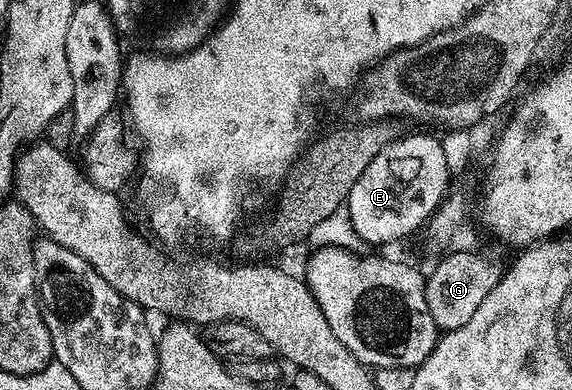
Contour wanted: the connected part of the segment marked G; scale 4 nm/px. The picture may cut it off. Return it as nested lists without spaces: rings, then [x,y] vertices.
[[[462,249],[459,253],[450,253],[438,261],[438,266],[426,277],[426,298],[428,299],[428,311],[432,311],[432,319],[445,331],[464,327],[472,315],[488,299],[488,294],[496,283],[500,283],[504,272],[504,261],[494,253],[469,253]]]

